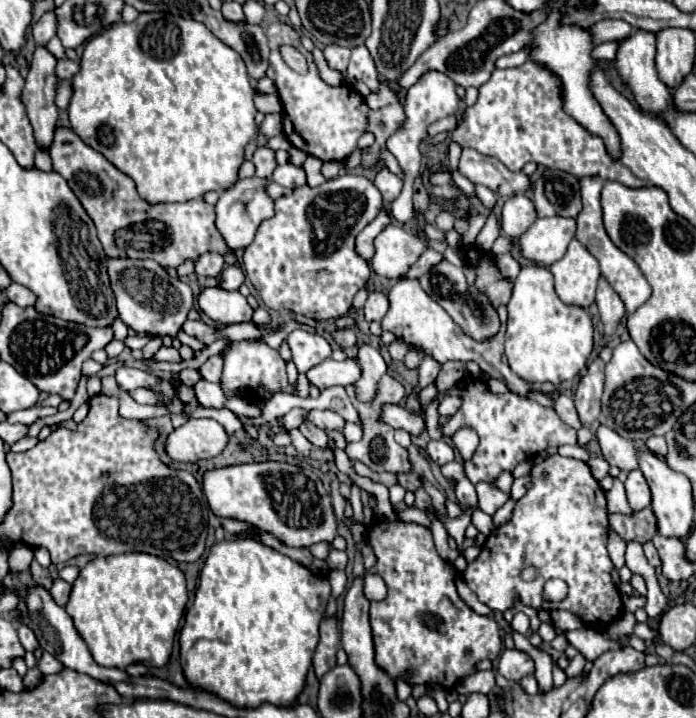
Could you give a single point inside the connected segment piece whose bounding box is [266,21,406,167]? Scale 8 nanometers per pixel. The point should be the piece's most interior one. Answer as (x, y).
(326, 122)

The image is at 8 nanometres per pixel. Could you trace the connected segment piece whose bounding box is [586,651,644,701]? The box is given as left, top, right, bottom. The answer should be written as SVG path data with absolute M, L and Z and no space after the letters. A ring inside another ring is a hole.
M606 651L606 653L602 653L594 661L594 667L588 675L586 701L592 701L592 695L612 675L626 673L626 671L638 671L640 667L644 667L644 653L640 653L640 651Z

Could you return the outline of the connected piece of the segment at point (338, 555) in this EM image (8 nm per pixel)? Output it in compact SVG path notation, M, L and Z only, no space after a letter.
M330 549L330 555L328 555L328 567L330 569L340 569L344 571L346 567L346 553L344 551L336 551L336 549Z

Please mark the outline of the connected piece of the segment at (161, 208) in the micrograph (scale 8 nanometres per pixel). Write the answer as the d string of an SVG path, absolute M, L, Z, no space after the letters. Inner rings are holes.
M56 127L48 151L52 157L52 169L68 181L86 213L94 221L98 239L102 241L104 253L108 257L156 259L162 267L178 267L184 259L196 261L196 257L206 251L216 251L222 255L228 253L222 235L214 227L214 207L202 199L150 205L138 195L134 181L128 175L118 171L102 153L86 145L68 127Z

